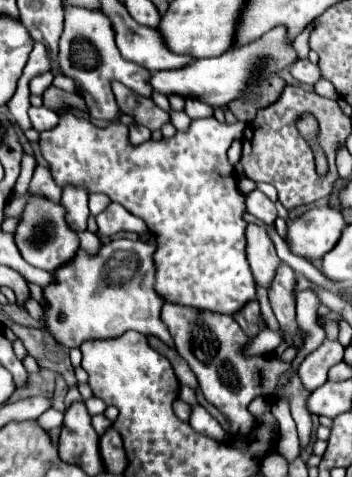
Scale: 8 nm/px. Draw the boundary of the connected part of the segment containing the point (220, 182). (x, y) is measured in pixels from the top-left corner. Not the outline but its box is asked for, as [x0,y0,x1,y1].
[40,114,256,314]

